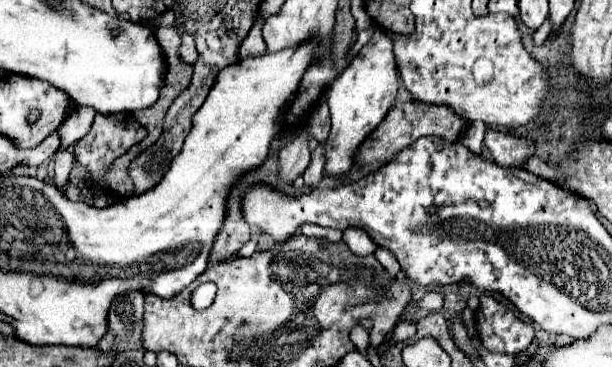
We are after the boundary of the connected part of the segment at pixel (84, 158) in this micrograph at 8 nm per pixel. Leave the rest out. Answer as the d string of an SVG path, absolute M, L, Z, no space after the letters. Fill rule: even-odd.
M96 113L90 133L84 135L84 137L76 143L74 155L76 155L76 161L90 171L92 185L102 185L102 179L104 179L106 171L110 171L112 163L114 163L118 157L122 157L132 145L140 143L144 137L146 137L146 129L134 119L134 115L130 115L130 113L116 113L116 115Z

